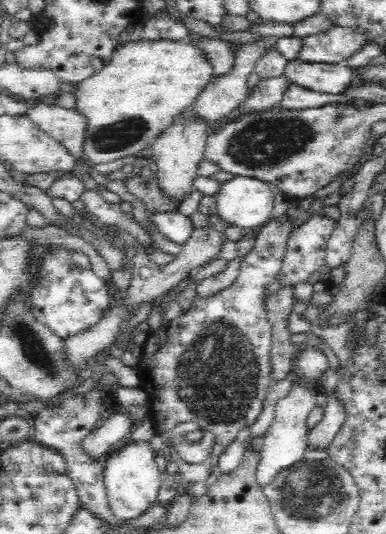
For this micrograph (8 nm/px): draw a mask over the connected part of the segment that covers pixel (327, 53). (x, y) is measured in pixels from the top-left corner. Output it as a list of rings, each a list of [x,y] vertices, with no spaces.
[[[333,26],[327,31],[310,35],[303,39],[301,50],[297,53],[297,57],[293,60],[303,63],[342,63],[349,56],[353,55],[357,50],[363,50],[367,44],[366,35],[358,33],[357,30],[344,28],[341,26]]]

